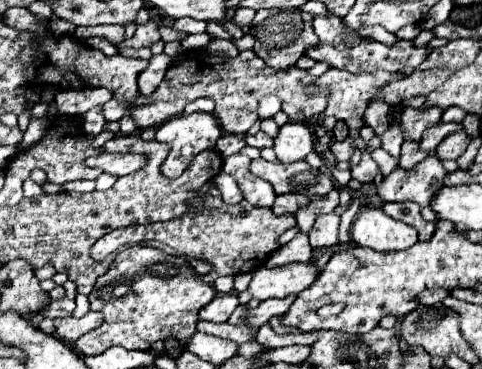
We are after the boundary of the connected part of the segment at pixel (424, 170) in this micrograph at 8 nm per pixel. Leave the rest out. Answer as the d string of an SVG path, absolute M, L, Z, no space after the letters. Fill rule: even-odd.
M430 153L420 165L406 171L396 167L388 177L384 177L378 187L382 201L414 201L420 205L420 213L426 221L438 221L438 215L432 209L432 197L444 187L448 171L442 165L442 159L436 153Z

